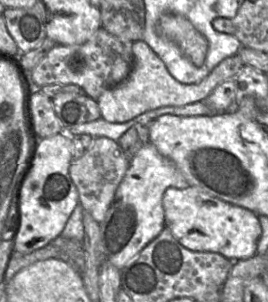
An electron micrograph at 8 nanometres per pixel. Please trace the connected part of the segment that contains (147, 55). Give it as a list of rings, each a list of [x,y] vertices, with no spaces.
[[[133,42],[132,53],[134,57],[133,68],[127,78],[105,90],[96,99],[101,119],[110,123],[124,123],[160,107],[184,106],[203,101],[216,86],[235,78],[240,69],[245,66],[239,54],[236,54],[221,61],[199,83],[182,84],[169,73],[164,62],[145,42]]]

